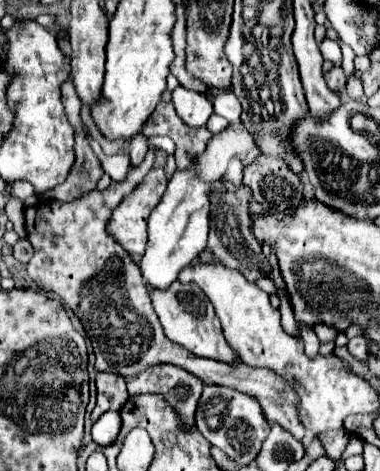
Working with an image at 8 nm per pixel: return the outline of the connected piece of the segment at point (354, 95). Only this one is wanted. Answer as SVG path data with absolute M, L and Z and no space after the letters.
M354 73L348 78L346 88L347 95L353 100L360 98L363 95L362 81Z

